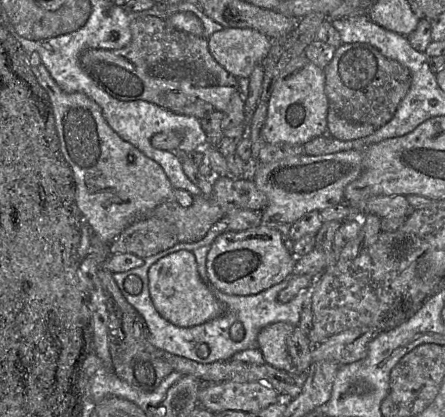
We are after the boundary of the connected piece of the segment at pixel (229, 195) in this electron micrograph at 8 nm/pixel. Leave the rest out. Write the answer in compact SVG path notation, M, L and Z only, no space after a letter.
M219 177L212 184L210 195L193 196L190 206L180 205L173 197L154 209L142 214L139 221L128 226L111 244L110 253L132 253L145 259L181 242L196 242L205 237L210 228L233 209L262 211L267 203L266 195L251 179Z

